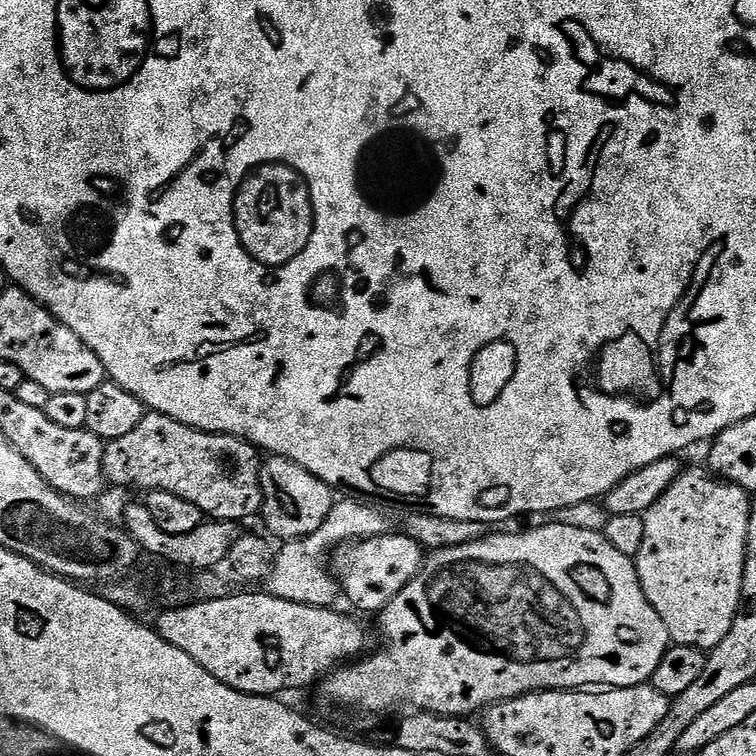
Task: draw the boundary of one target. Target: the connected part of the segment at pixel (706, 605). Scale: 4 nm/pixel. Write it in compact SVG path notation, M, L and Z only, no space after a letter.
M685 467L666 494L662 494L662 498L658 498L658 502L643 514L646 538L642 538L642 550L638 550L634 563L638 582L650 606L658 610L658 618L662 618L666 626L669 641L711 650L726 638L726 634L730 634L730 626L742 608L740 595L746 558L746 525L750 523L753 501L749 493L738 486L713 478L701 468Z

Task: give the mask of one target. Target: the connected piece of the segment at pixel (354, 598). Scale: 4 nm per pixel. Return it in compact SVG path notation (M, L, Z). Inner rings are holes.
M385 534L372 540L358 540L336 549L330 568L342 589L342 596L364 612L379 614L420 572L426 549L405 534Z

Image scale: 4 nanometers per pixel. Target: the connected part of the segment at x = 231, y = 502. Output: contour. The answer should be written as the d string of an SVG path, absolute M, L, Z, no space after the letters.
M154 411L145 414L131 434L104 445L104 479L109 485L178 494L178 498L194 502L205 517L221 522L241 522L261 515L261 463L260 449L239 436L203 432Z

